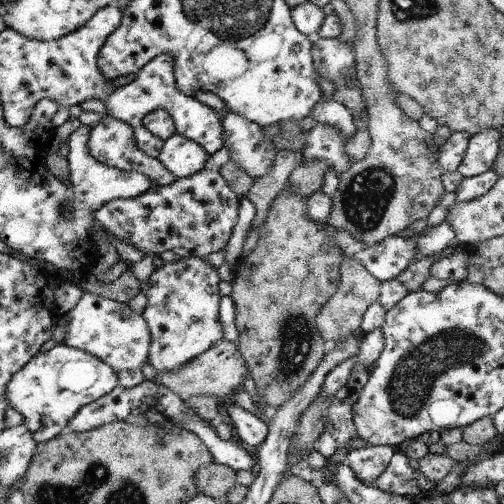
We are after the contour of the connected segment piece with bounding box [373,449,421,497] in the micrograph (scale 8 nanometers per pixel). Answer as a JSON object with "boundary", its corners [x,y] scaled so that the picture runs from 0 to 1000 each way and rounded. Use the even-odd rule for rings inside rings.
{"boundary":[[[788,891],[780,901],[770,929],[758,937],[740,964],[762,976],[819,986],[833,978],[823,944],[825,931],[813,921],[802,891]]]}

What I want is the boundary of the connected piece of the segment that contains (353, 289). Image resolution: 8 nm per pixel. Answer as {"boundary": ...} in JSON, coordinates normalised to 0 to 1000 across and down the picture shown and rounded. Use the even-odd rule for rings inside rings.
{"boundary":[[[683,512],[679,524],[679,560],[673,562],[673,571],[665,579],[665,585],[659,587],[655,599],[639,611],[631,623],[631,631],[627,631],[635,667],[641,667],[645,677],[679,679],[694,663],[716,659],[720,627],[726,623],[726,615],[742,599],[750,597],[754,565],[756,558],[738,548],[710,516]]]}

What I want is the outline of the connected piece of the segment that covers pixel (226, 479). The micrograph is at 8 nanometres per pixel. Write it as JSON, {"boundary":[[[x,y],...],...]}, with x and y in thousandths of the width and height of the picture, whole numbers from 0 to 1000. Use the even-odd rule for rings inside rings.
{"boundary":[[[423,915],[397,929],[387,958],[397,982],[440,992],[468,964],[468,935]]]}

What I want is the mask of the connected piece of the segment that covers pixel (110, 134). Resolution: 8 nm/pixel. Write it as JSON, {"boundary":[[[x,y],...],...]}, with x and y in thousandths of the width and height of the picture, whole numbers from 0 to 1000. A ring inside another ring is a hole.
{"boundary":[[[208,226],[196,246],[179,254],[179,278],[175,278],[175,298],[183,306],[183,313],[196,317],[206,327],[216,327],[244,339],[270,339],[294,349],[306,365],[329,369],[341,365],[349,357],[349,349],[325,329],[323,321],[312,313],[302,313],[294,306],[286,306],[274,290],[270,290],[268,260],[260,248],[250,246],[230,232]]]}

